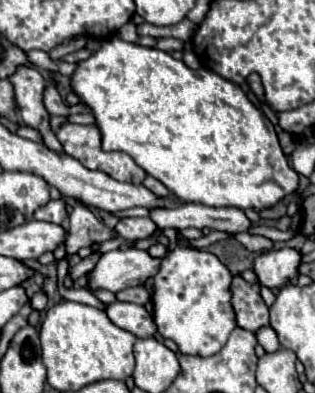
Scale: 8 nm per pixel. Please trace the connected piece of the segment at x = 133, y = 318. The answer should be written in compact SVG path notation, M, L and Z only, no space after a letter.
M116 301L116 303L108 305L106 313L114 325L130 331L136 337L154 337L156 335L156 323L142 305Z

